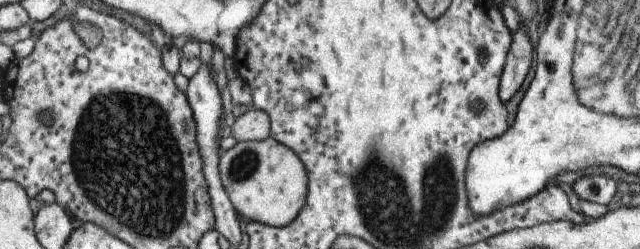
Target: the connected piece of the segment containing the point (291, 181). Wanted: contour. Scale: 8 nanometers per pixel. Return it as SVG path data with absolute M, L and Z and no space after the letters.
M269 136L259 141L236 141L230 149L220 152L217 167L232 208L248 221L283 227L296 218L304 204L307 174L303 164L295 152Z

